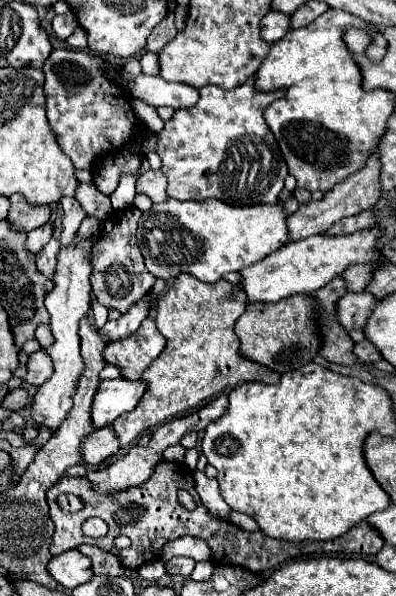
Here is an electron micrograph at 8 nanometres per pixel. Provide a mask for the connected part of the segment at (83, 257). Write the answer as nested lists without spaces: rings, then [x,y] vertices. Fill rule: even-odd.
[[[85,239],[77,245],[69,243],[67,247],[61,249],[59,259],[57,259],[57,273],[55,273],[55,289],[45,297],[45,307],[51,315],[51,333],[55,337],[53,345],[45,349],[45,353],[51,357],[53,361],[53,375],[39,387],[39,391],[33,395],[33,403],[29,405],[31,409],[31,419],[37,425],[43,425],[47,429],[51,429],[53,433],[57,433],[57,427],[61,427],[61,423],[65,421],[65,417],[71,411],[71,395],[75,391],[75,385],[81,377],[81,367],[83,367],[83,359],[79,355],[79,335],[77,335],[77,327],[79,321],[87,315],[89,307],[91,307],[91,283],[89,283],[89,275],[91,275],[91,239]]]

